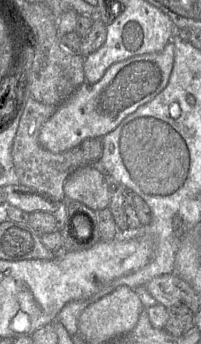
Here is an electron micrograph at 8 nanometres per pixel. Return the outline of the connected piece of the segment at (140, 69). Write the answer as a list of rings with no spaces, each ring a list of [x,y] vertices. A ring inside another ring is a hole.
[[[168,42],[159,53],[143,54],[112,64],[94,84],[84,82],[43,124],[40,145],[52,153],[69,151],[88,138],[103,137],[124,118],[152,100],[168,84],[174,64],[175,46]]]

